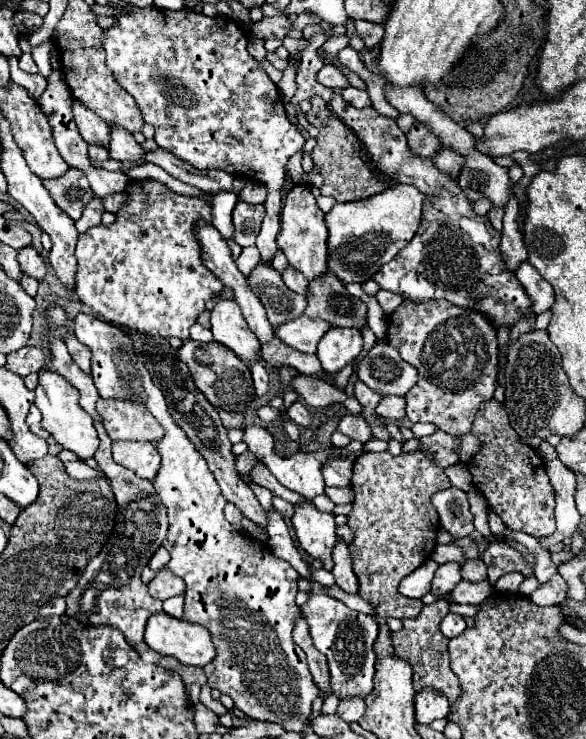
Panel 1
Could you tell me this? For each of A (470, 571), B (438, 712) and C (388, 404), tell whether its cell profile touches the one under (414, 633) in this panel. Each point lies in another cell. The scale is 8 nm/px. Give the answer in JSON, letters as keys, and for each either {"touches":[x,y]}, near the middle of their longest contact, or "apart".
{"A":"apart","B":{"touches":[437,690]},"C":"apart"}

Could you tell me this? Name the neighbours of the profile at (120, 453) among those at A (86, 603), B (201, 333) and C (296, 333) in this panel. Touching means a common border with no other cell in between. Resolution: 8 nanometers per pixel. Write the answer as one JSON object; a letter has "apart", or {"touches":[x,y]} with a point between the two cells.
{"A":{"touches":[125,466]},"B":"apart","C":"apart"}

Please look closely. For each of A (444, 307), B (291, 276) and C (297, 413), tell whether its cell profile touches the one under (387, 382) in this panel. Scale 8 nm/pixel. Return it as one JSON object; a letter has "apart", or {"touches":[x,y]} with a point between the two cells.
{"A":{"touches":[407,362]},"B":"apart","C":"apart"}

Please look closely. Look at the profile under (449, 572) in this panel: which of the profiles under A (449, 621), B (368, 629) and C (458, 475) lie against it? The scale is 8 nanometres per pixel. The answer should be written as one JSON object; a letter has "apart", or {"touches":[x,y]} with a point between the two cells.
{"A":"apart","B":"apart","C":"apart"}

